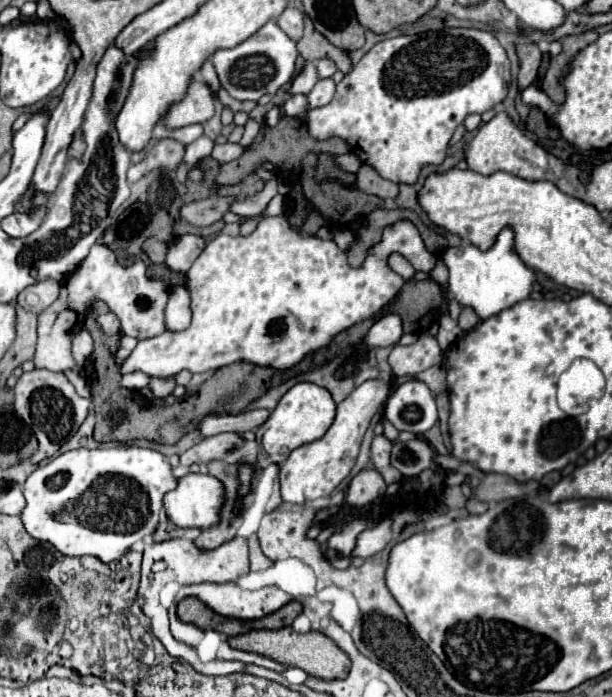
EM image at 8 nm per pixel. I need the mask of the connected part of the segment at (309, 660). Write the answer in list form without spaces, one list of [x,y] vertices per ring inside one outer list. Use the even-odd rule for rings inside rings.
[[[283,627],[277,631],[249,631],[237,637],[229,639],[229,645],[241,651],[253,651],[265,657],[271,657],[279,663],[287,663],[293,667],[299,667],[303,671],[307,671],[313,677],[321,677],[321,679],[345,679],[349,675],[351,669],[351,661],[349,655],[345,651],[341,651],[333,639],[329,639],[327,635],[319,633],[319,631],[307,631],[307,633],[295,633],[291,627]]]

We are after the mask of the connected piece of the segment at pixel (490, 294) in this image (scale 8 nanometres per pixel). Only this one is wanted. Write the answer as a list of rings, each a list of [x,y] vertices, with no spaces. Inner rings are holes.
[[[505,227],[497,235],[493,247],[487,251],[481,251],[475,245],[467,245],[467,247],[453,247],[443,253],[445,265],[449,267],[449,293],[463,307],[471,307],[481,321],[527,299],[533,291],[537,273],[521,261],[521,257],[515,253],[513,243],[515,243],[513,229]]]

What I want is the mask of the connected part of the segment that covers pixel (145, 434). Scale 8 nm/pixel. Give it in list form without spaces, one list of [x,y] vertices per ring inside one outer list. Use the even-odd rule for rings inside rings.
[[[89,313],[83,327],[91,333],[93,341],[95,341],[95,351],[91,353],[91,357],[85,363],[85,375],[87,381],[91,383],[91,399],[95,405],[95,413],[97,413],[97,427],[95,427],[95,439],[97,441],[133,441],[133,439],[149,439],[149,441],[157,441],[157,443],[167,443],[173,445],[177,443],[185,433],[189,433],[189,427],[195,427],[203,421],[203,417],[207,417],[209,413],[217,413],[217,415],[235,415],[241,413],[251,401],[255,401],[257,397],[261,397],[267,387],[269,387],[269,379],[271,375],[261,373],[255,365],[249,363],[233,363],[227,367],[221,367],[215,371],[215,375],[205,381],[195,393],[187,393],[181,401],[173,401],[173,405],[165,405],[165,407],[157,407],[151,403],[141,403],[139,393],[129,391],[125,387],[119,387],[119,367],[113,361],[113,355],[109,351],[109,347],[105,345],[105,333],[101,329],[101,325],[97,323],[97,313]],[[219,403],[233,403],[235,409],[215,409]]]

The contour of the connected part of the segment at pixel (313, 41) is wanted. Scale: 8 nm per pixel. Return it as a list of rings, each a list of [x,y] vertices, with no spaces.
[[[305,19],[305,33],[303,37],[297,41],[297,51],[303,55],[303,59],[307,61],[317,61],[317,59],[331,59],[335,61],[337,69],[343,73],[349,73],[353,69],[353,63],[349,59],[349,55],[345,55],[345,51],[337,49],[335,45],[327,43],[327,39],[323,39],[323,35],[319,35],[313,27],[311,21]]]

